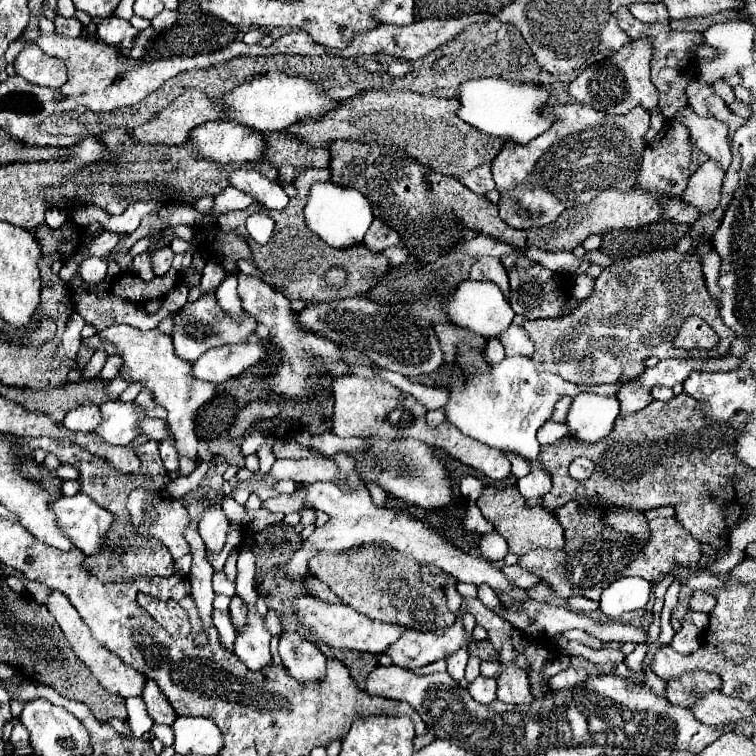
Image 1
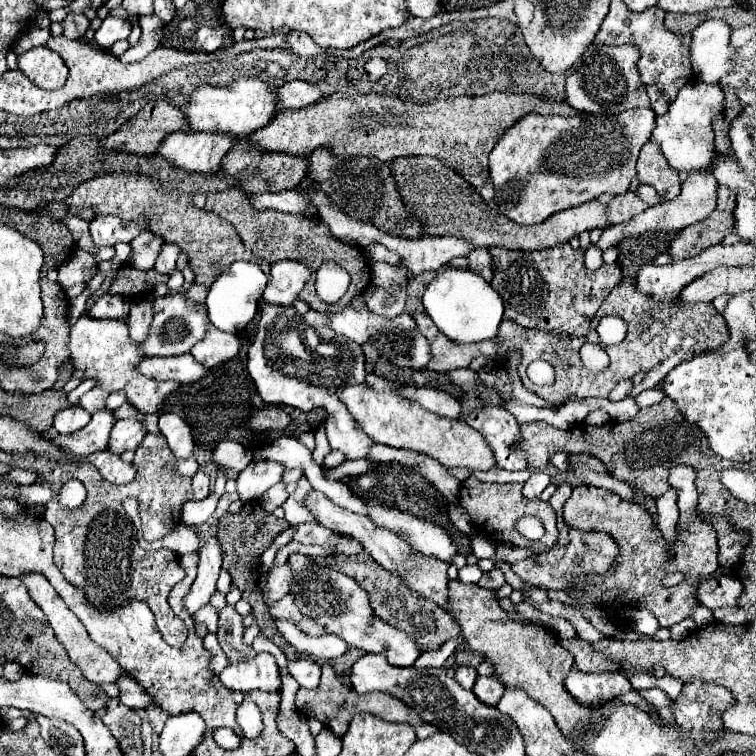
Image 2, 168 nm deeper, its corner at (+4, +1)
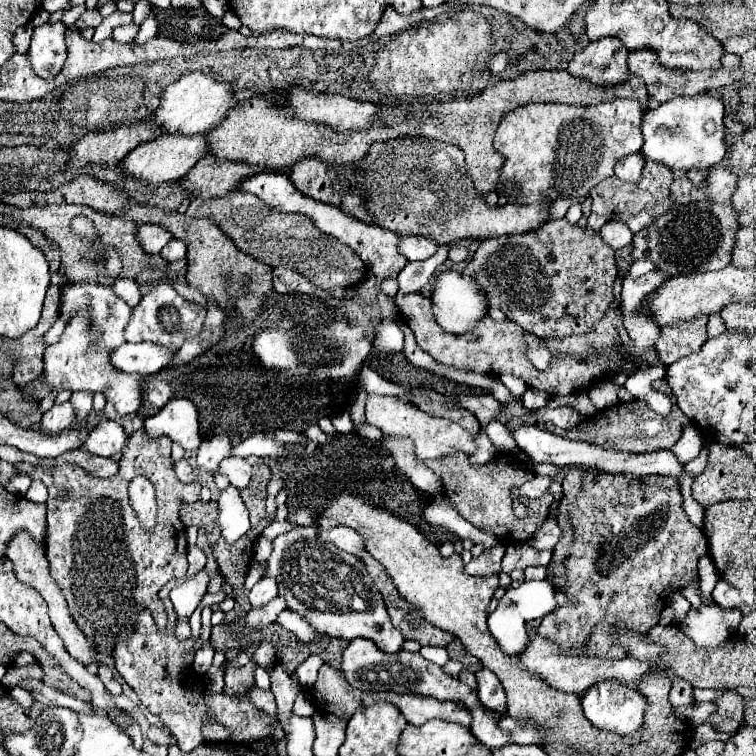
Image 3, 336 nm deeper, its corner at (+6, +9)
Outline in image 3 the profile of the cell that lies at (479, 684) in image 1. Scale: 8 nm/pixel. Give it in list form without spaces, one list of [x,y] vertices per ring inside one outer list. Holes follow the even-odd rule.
[[[480,669],[480,671],[476,671],[476,679],[478,679],[480,703],[488,709],[504,713],[506,711],[506,693],[504,693],[498,677],[488,669]]]

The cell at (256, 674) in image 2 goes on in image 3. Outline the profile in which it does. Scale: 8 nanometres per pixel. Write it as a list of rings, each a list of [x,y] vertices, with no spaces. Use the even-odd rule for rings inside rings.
[[[272,665],[268,667],[268,671],[272,679],[272,691],[278,703],[278,713],[292,715],[292,703],[294,703],[294,697],[298,695],[300,685],[280,665]]]

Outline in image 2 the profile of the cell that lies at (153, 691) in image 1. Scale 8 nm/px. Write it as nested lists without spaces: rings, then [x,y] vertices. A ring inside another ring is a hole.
[[[128,675],[120,677],[118,689],[120,701],[130,709],[146,709],[152,705],[152,697],[148,697],[148,693],[144,693],[144,689],[140,689],[140,685],[136,685],[136,681],[132,681]]]

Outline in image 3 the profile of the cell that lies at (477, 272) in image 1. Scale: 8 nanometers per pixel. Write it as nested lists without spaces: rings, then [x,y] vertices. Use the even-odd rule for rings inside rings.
[[[458,243],[458,245],[452,245],[452,249],[448,253],[448,259],[454,261],[454,263],[460,263],[460,261],[464,261],[468,257],[468,253],[470,253],[470,249],[466,245]]]

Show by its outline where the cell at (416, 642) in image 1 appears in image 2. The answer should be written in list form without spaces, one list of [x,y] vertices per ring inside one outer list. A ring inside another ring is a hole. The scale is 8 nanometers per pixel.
[[[292,553],[288,563],[292,565],[292,573],[294,573],[294,583],[290,591],[296,597],[296,605],[300,607],[302,615],[316,619],[328,633],[342,637],[350,647],[362,649],[366,653],[382,653],[388,659],[388,663],[394,667],[412,667],[414,661],[422,655],[422,649],[412,641],[412,637],[380,621],[372,613],[368,595],[356,585],[352,577],[316,565],[310,557],[300,553]]]

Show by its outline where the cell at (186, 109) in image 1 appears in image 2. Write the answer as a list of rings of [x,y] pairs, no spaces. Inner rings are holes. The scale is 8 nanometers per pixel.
[[[152,101],[148,103],[136,117],[126,121],[116,133],[104,137],[100,141],[102,149],[120,149],[128,153],[142,153],[142,155],[154,155],[156,149],[160,147],[160,141],[168,137],[174,131],[190,131],[188,121],[184,117],[184,109],[180,105],[172,105],[170,101]]]

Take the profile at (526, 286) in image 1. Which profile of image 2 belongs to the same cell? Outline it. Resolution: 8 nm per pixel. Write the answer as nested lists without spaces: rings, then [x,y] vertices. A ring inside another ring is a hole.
[[[568,243],[544,251],[512,251],[490,247],[494,257],[492,287],[506,305],[506,317],[528,329],[546,329],[552,333],[586,335],[592,317],[608,293],[622,281],[616,263],[602,265],[590,273],[584,267],[582,249],[574,251]]]

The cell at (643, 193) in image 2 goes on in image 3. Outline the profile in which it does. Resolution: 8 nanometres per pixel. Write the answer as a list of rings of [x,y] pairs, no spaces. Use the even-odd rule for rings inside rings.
[[[632,153],[630,157],[622,157],[622,161],[618,161],[614,173],[616,173],[622,181],[640,181],[644,163],[646,163],[646,161],[642,159],[640,153]]]

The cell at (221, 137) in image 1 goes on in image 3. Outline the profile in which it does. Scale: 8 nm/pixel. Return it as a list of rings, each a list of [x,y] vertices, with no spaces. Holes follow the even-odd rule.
[[[160,135],[152,141],[146,141],[132,149],[124,159],[122,159],[122,171],[124,175],[144,183],[144,185],[158,185],[158,183],[168,183],[168,181],[178,181],[182,179],[204,155],[208,153],[206,149],[206,139],[204,135]]]

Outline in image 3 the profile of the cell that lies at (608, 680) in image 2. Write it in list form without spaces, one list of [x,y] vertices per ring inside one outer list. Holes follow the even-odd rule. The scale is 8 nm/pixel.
[[[606,679],[596,685],[592,685],[584,695],[582,695],[582,705],[584,705],[584,715],[588,717],[594,727],[620,735],[620,737],[636,737],[644,729],[644,715],[646,715],[646,699],[642,699],[640,691],[636,687],[630,687],[626,683]]]

